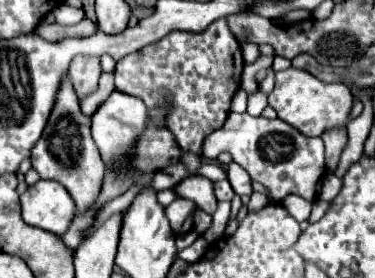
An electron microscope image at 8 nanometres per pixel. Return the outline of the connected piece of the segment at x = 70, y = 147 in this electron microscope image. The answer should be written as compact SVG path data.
M64 78L62 82L56 106L48 118L48 126L44 128L40 142L36 142L36 146L32 148L32 166L38 170L40 178L56 180L68 190L68 194L76 202L78 214L86 214L96 204L106 168L90 136L90 118L80 112L78 98L68 78Z

